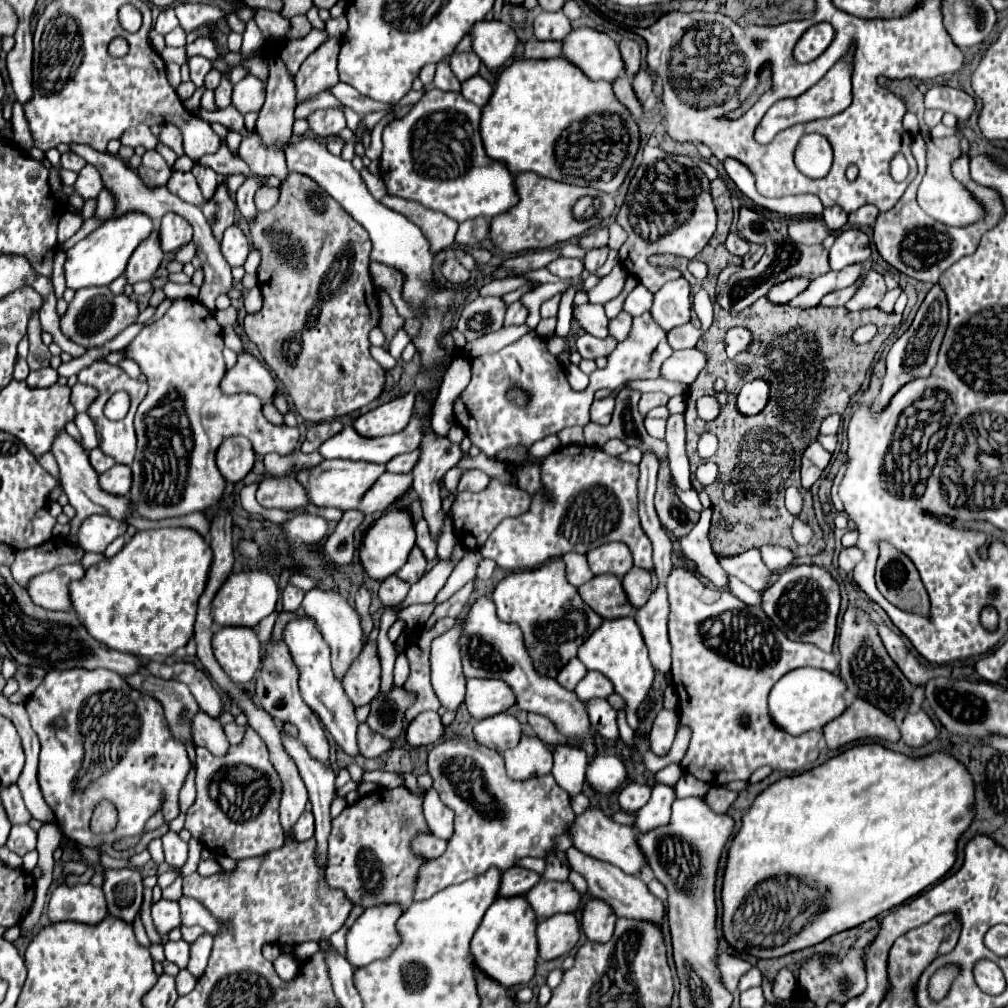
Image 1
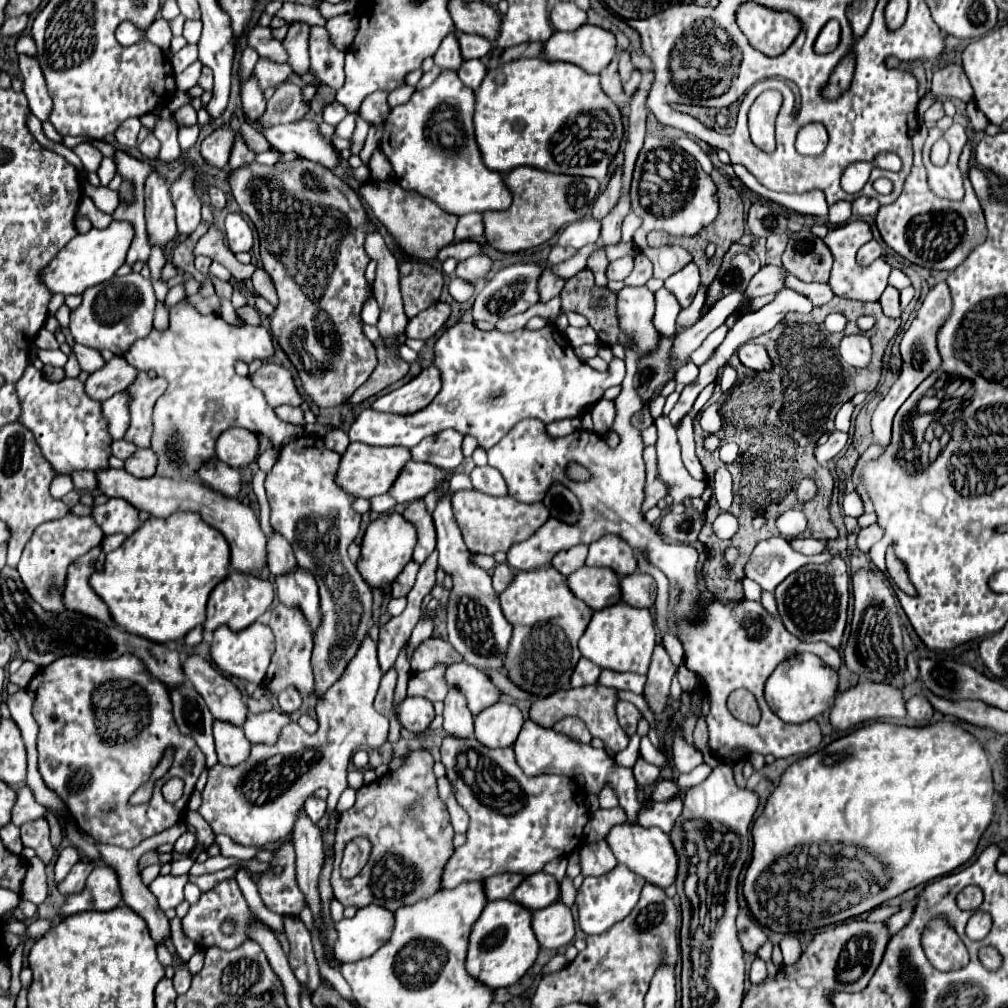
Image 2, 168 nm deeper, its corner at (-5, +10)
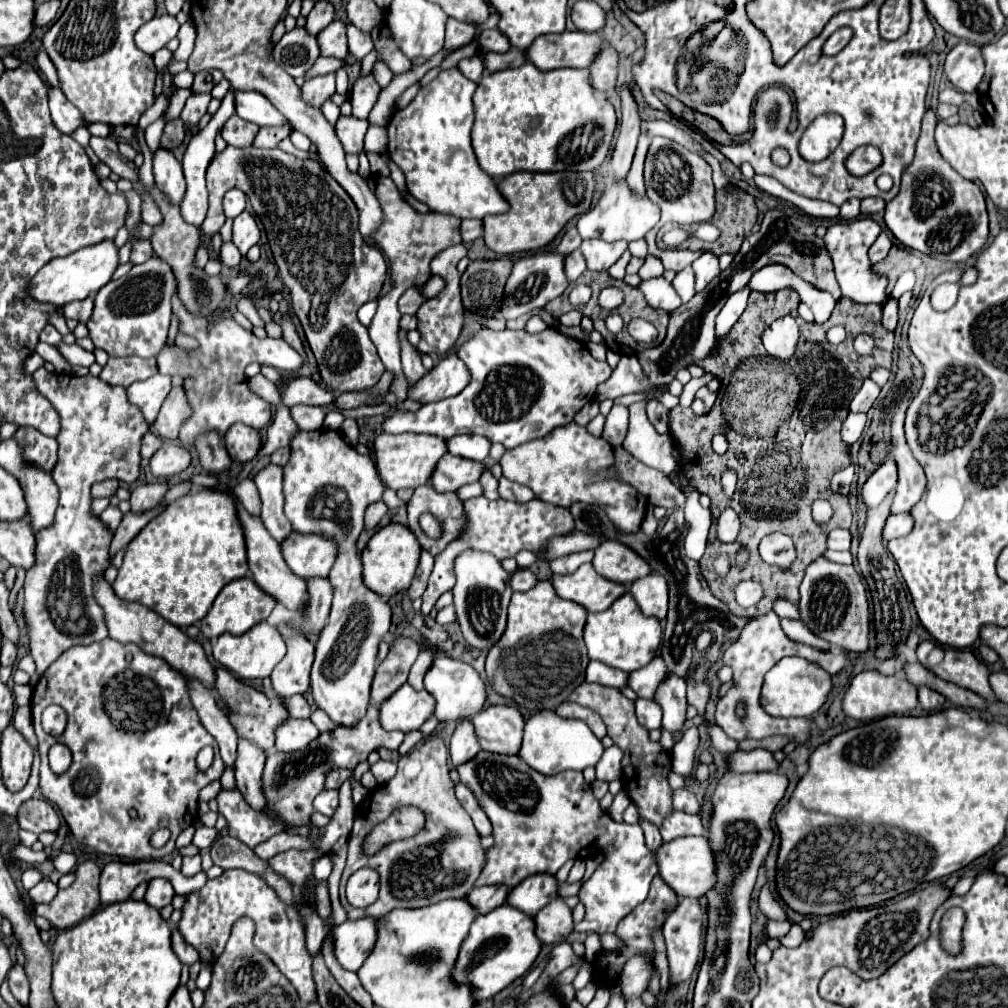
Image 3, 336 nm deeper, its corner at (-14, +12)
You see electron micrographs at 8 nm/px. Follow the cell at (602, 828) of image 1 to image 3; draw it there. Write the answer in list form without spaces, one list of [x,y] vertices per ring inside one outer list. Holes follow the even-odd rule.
[[[680,836],[670,842],[662,842],[662,846],[654,852],[656,866],[660,878],[678,894],[690,898],[702,898],[708,888],[714,884],[714,856],[708,848],[704,836]]]

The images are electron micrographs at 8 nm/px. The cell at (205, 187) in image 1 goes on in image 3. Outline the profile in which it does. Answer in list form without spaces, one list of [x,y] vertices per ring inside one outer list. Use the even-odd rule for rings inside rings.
[[[232,116],[224,128],[222,128],[222,138],[226,144],[234,148],[248,148],[258,132],[256,124],[248,124],[246,120],[240,120],[240,116]]]

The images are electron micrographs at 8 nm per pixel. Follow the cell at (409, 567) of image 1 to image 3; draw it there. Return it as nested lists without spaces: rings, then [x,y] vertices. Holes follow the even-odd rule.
[[[428,484],[414,490],[412,500],[408,502],[408,526],[416,534],[418,542],[426,552],[436,556],[448,542],[452,542],[458,532],[464,528],[464,508],[462,502],[456,498],[454,492],[438,494]],[[428,512],[438,522],[442,522],[442,536],[428,538],[426,532],[420,528],[420,516]]]

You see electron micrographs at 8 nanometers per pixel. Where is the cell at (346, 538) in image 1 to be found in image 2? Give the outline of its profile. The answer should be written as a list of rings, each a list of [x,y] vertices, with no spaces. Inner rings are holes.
[[[383,494],[383,496],[375,496],[371,498],[371,506],[373,506],[373,512],[379,512],[379,514],[385,514],[389,510],[395,508],[395,498],[391,494]]]

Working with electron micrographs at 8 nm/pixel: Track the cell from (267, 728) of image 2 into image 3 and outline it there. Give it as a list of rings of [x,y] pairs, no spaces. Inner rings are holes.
[[[288,718],[280,728],[276,728],[276,750],[282,752],[294,752],[300,748],[306,748],[316,736],[318,728],[310,722],[310,718]]]

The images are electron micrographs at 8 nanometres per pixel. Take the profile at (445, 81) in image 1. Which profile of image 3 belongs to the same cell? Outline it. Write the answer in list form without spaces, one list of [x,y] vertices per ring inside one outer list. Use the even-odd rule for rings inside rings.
[[[454,18],[448,20],[446,24],[446,50],[456,50],[456,48],[462,48],[466,44],[472,42],[476,34],[476,28],[474,24],[464,24],[464,22],[458,22]]]

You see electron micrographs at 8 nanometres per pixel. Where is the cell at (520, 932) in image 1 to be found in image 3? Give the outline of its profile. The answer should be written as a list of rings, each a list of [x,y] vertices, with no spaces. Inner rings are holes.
[[[504,904],[504,908],[496,908],[488,912],[488,916],[478,916],[470,926],[470,934],[460,948],[454,968],[454,980],[468,984],[476,1000],[488,1000],[516,978],[522,978],[532,968],[540,948],[542,942],[536,936],[534,920],[510,904]]]

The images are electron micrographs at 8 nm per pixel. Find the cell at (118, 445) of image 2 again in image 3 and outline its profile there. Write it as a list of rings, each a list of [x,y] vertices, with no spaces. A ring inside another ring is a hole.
[[[150,430],[142,436],[142,448],[140,448],[140,454],[142,454],[142,458],[150,458],[158,448],[162,446],[162,440],[158,438],[158,436],[154,436]]]

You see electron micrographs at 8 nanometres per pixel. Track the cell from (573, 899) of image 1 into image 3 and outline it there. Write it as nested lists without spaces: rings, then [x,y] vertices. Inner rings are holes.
[[[528,876],[508,894],[508,904],[534,916],[542,906],[558,898],[558,882],[554,876]]]

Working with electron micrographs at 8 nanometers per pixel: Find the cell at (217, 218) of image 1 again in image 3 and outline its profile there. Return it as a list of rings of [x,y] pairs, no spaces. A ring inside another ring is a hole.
[[[280,126],[280,128],[260,128],[256,138],[254,138],[254,148],[276,148],[276,144],[290,136],[290,128],[288,126]]]

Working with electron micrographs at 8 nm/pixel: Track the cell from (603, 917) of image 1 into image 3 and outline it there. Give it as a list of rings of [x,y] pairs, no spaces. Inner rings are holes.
[[[484,750],[456,770],[460,782],[472,790],[480,808],[492,822],[494,846],[486,850],[484,868],[476,886],[506,884],[508,888],[514,888],[532,874],[556,874],[566,860],[586,858],[590,852],[600,850],[604,860],[583,883],[578,894],[586,916],[576,930],[596,934],[614,932],[618,922],[646,900],[658,868],[644,842],[642,828],[638,824],[616,824],[602,812],[582,772],[564,770],[556,776],[544,776],[530,768],[520,756]]]

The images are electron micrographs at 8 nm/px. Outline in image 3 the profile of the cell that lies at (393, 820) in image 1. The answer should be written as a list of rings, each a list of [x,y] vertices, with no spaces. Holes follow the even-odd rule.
[[[432,736],[398,760],[396,776],[370,790],[364,804],[356,808],[354,828],[348,838],[348,862],[340,880],[340,902],[348,912],[348,920],[364,916],[384,916],[396,908],[420,908],[446,898],[462,898],[472,890],[484,864],[484,848],[466,810],[454,796],[454,782],[448,774],[448,748],[442,738]],[[416,806],[424,812],[424,828],[408,838],[386,844],[376,856],[362,854],[362,840],[372,826],[384,822],[396,808]],[[360,868],[374,868],[380,874],[378,900],[366,908],[354,908],[344,894],[348,878]]]

